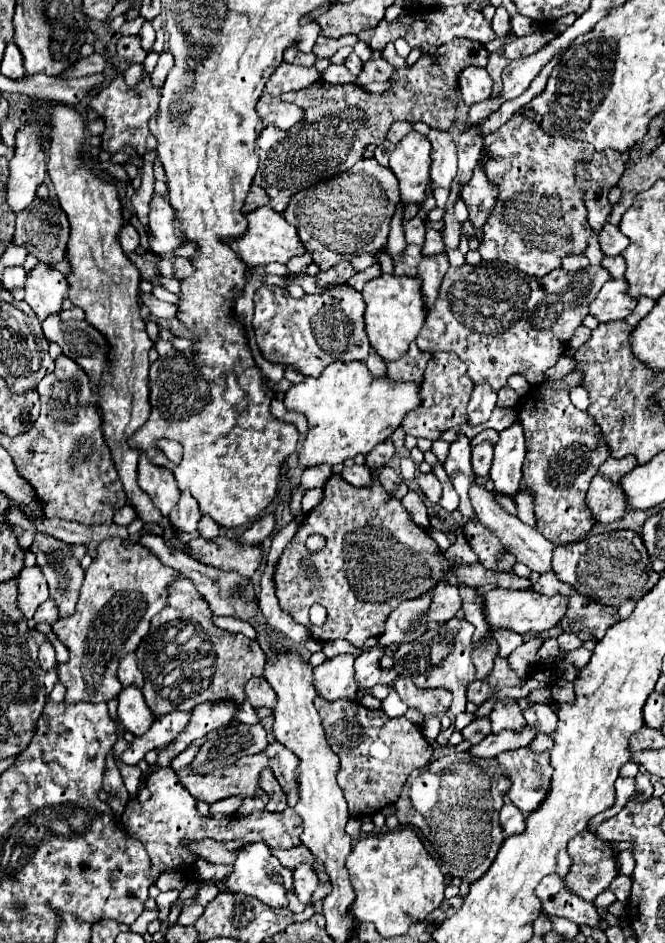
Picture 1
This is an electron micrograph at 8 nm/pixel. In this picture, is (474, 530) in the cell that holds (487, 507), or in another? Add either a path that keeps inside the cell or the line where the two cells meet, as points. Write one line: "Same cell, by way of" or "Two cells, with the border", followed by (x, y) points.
Two cells, with the border (477, 519), (500, 538), (505, 548), (511, 554), (514, 554), (518, 561)

